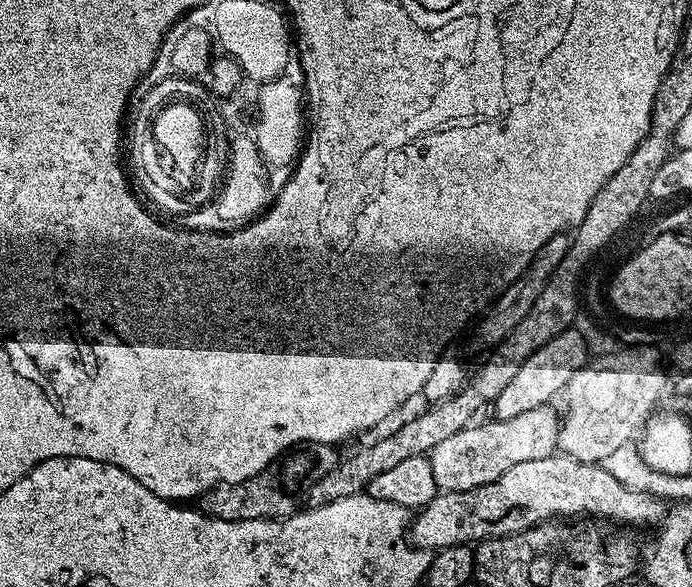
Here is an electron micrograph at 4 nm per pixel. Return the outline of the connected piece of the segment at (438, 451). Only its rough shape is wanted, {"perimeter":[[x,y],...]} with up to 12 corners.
{"perimeter":[[555,407],[473,423],[428,453],[440,492],[557,451]]}

